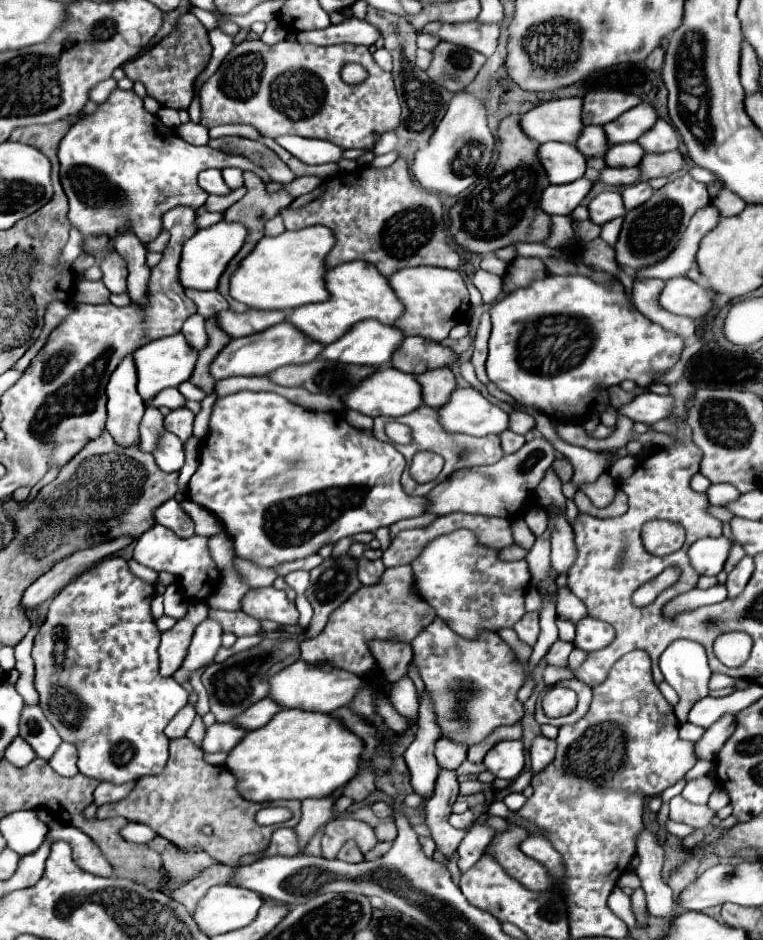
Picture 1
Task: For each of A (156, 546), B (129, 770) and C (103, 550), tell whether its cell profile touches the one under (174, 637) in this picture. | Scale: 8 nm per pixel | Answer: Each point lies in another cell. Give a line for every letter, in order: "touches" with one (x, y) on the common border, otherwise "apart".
A: touches (197, 601)
B: touches (158, 658)
C: apart

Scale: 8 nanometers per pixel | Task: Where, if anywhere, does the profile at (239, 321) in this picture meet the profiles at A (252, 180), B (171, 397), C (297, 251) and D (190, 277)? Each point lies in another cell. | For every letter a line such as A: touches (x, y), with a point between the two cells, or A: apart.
A: touches (239, 312)
B: apart
C: touches (268, 309)
D: apart

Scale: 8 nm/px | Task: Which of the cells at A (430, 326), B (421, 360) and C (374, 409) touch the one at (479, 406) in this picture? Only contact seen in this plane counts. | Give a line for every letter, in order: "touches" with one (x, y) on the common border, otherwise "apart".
A: apart
B: apart
C: apart

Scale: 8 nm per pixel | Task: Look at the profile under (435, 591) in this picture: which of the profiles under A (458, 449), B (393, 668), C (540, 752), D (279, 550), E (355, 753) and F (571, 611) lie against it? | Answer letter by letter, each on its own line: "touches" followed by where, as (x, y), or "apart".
A: apart
B: apart
C: apart
D: apart
E: apart
F: apart

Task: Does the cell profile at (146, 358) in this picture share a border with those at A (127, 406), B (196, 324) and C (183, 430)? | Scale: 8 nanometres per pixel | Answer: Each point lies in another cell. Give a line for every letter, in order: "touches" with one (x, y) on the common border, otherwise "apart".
A: touches (137, 378)
B: touches (188, 342)
C: apart

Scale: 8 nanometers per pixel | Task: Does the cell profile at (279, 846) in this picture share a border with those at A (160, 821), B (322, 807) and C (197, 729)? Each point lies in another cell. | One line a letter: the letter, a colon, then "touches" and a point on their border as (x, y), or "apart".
A: touches (270, 838)
B: touches (298, 837)
C: apart

